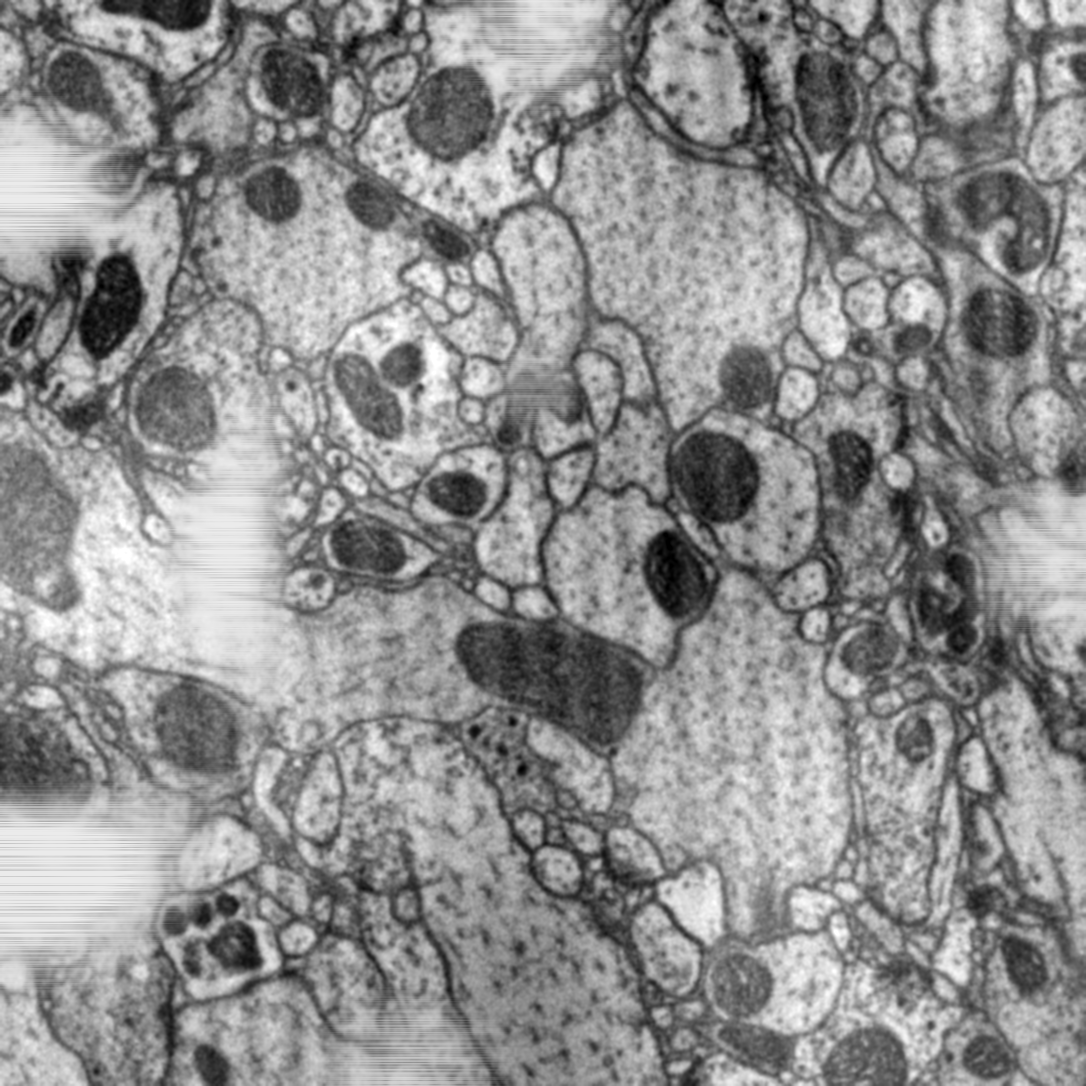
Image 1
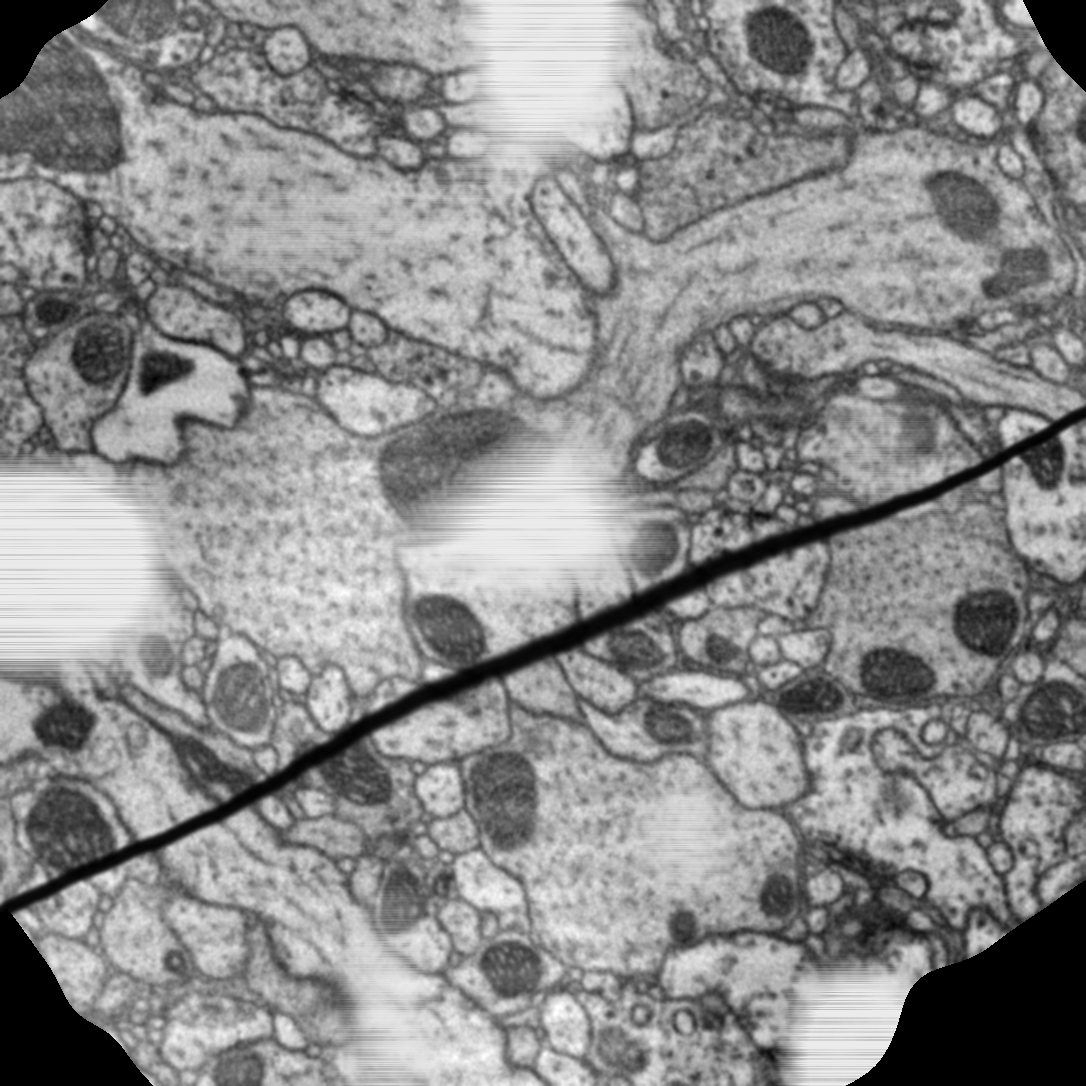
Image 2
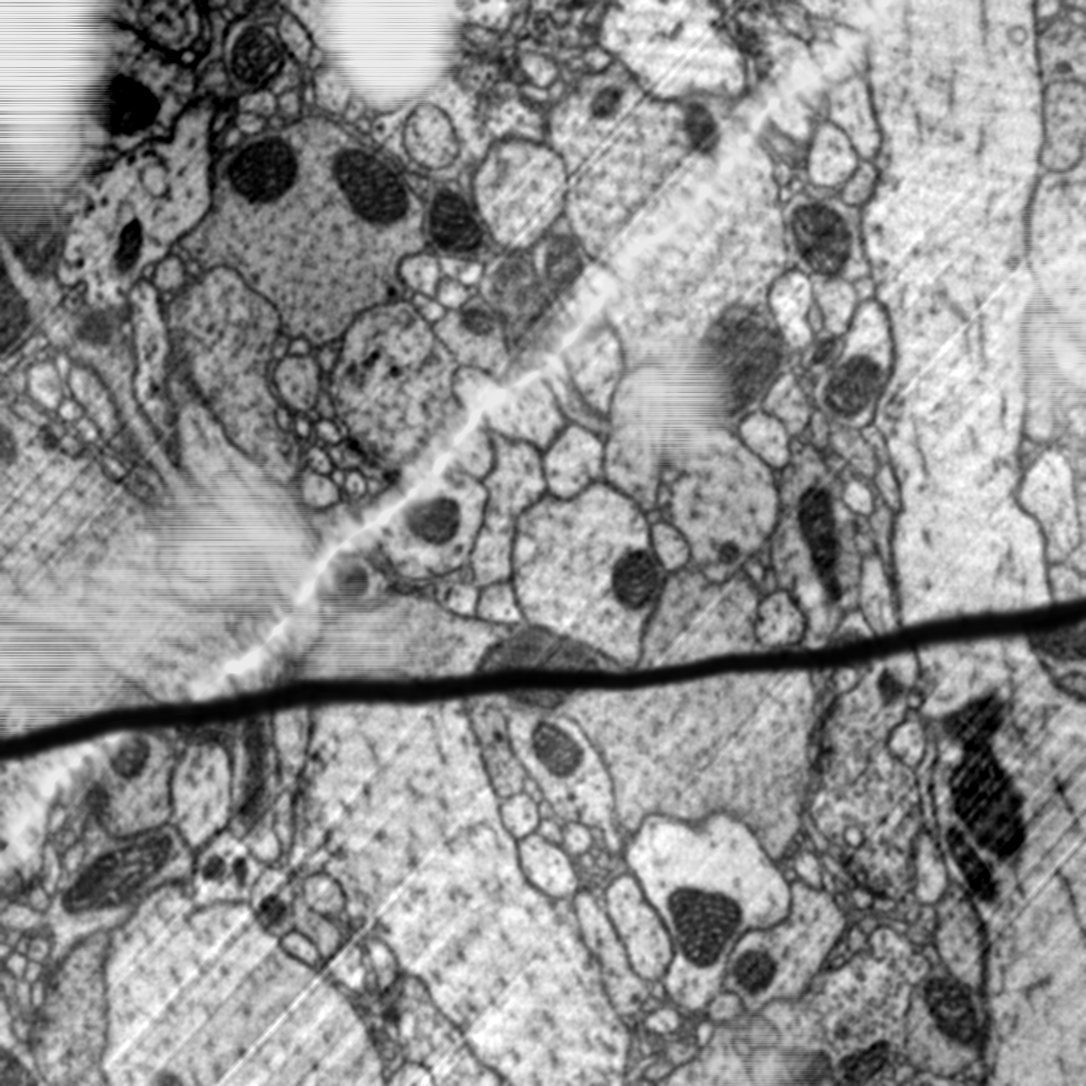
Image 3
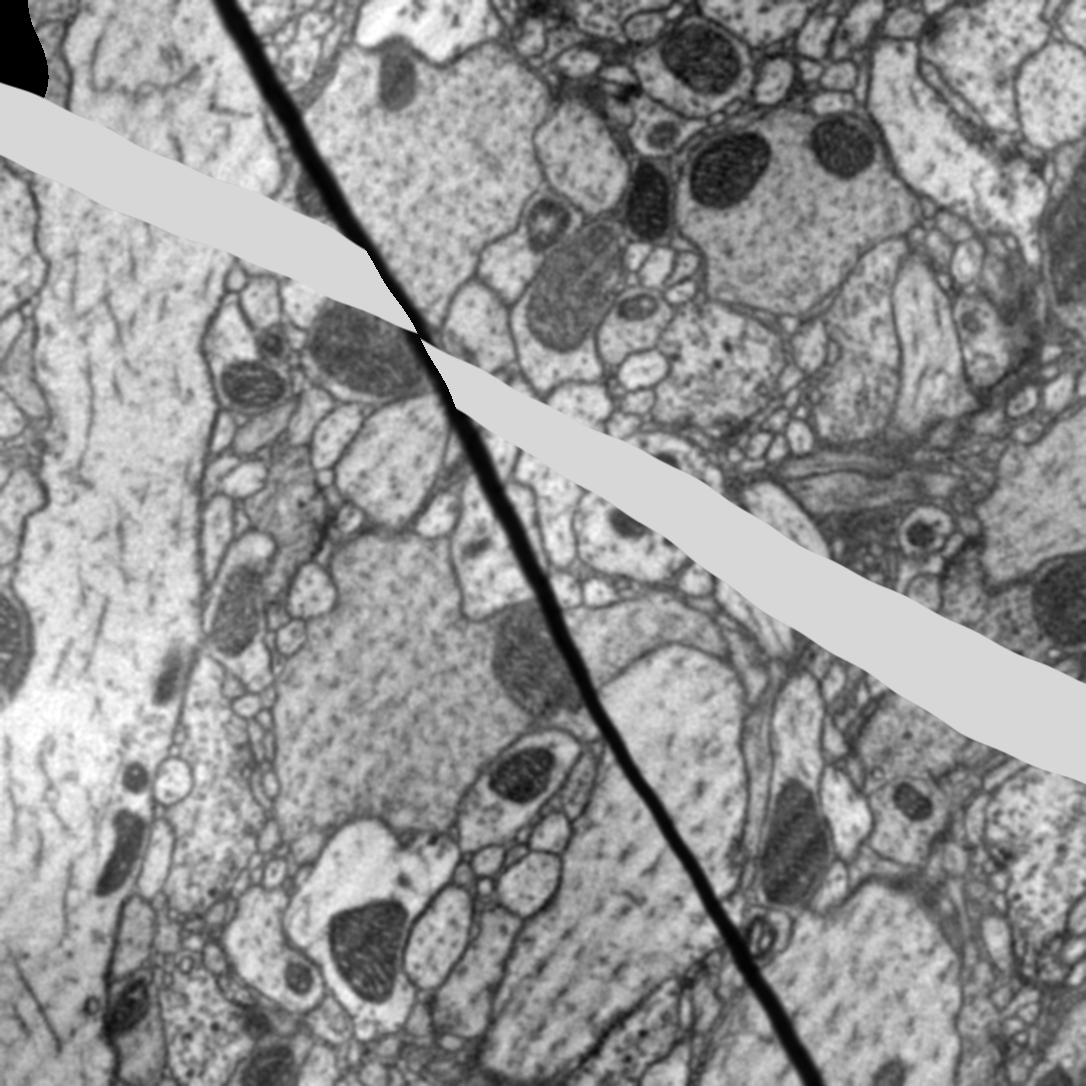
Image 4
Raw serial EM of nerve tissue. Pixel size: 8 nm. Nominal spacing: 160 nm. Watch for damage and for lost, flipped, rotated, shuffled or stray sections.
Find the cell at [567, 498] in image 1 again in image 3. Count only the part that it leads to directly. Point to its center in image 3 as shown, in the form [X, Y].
[574, 460]

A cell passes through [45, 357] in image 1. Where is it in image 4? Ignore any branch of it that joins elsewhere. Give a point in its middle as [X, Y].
[1057, 395]

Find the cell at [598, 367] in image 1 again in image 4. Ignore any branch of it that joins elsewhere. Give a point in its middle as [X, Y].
[475, 331]

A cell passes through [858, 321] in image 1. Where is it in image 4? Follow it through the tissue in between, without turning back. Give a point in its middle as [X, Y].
[261, 298]

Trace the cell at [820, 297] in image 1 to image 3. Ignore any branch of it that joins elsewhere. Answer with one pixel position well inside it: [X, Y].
[789, 296]

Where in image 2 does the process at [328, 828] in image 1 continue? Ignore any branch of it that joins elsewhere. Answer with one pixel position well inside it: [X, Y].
[574, 237]

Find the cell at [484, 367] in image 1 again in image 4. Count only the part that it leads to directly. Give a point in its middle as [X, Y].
[640, 371]

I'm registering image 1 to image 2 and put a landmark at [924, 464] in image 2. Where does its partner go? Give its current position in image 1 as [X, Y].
[197, 368]

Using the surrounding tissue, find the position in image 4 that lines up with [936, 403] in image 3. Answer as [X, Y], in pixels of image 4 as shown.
[137, 402]

